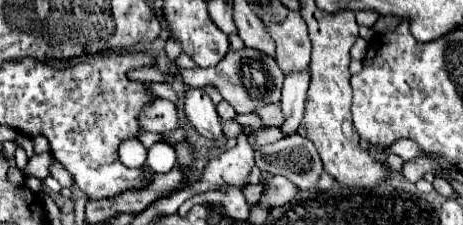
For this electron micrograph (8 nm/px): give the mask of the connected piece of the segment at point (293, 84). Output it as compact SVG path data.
M294 72L288 74L284 80L284 88L282 88L282 114L284 114L284 122L280 126L284 136L292 136L298 132L302 116L304 116L304 100L306 100L306 92L308 92L308 82L310 82L310 72Z

